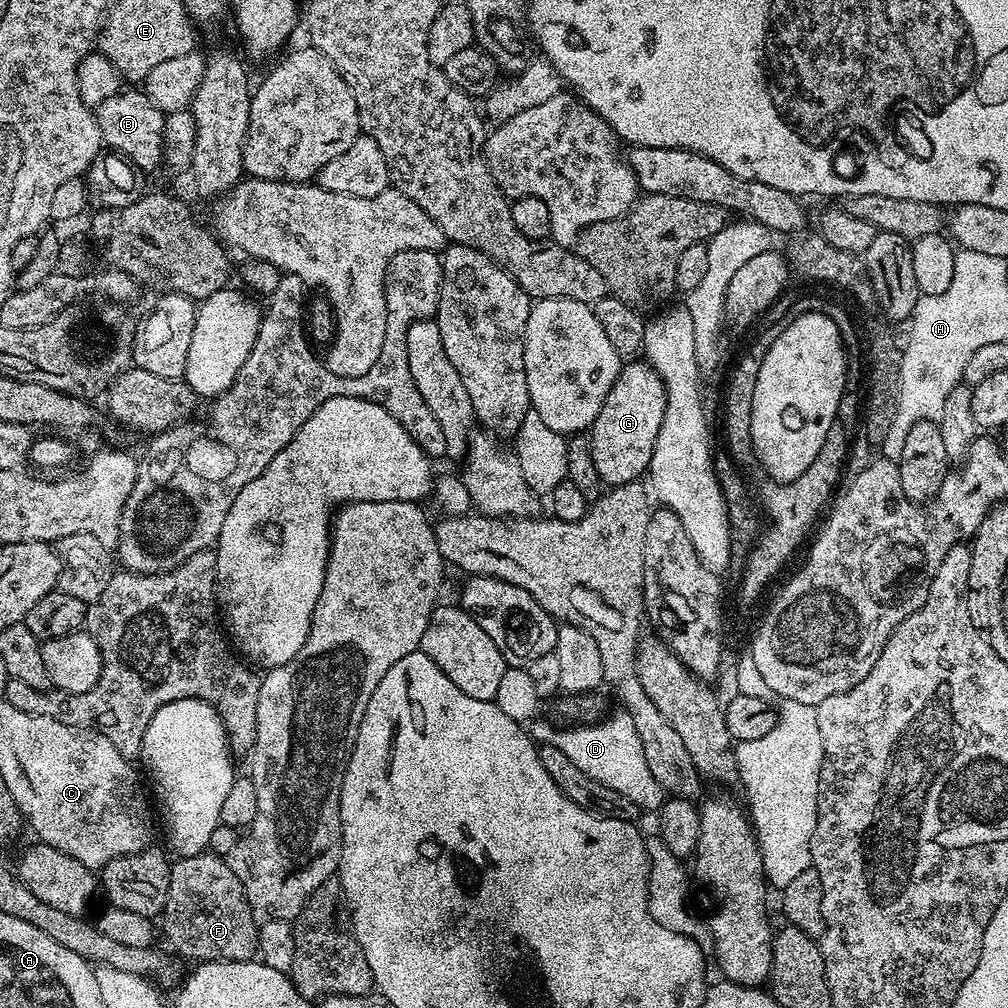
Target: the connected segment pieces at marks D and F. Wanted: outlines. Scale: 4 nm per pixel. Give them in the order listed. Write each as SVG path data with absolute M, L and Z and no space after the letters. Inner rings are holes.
M624 710L618 712L617 716L612 716L609 720L597 719L595 722L580 722L575 726L568 726L572 728L544 728L540 732L539 739L550 746L558 746L558 750L562 750L562 754L566 754L566 758L570 758L570 762L574 762L574 766L582 770L582 774L590 774L590 778L598 778L602 786L610 786L610 790L618 790L618 794L630 798L630 802L634 802L637 809L659 809L666 799L664 787L658 782L658 778L654 778L654 774L650 774L646 754L642 752L642 738L638 738L638 730L634 730L631 716Z
M207 850L197 856L181 856L172 864L163 920L162 936L178 955L191 962L242 962L256 956L260 929L248 909L242 882L234 878L225 857Z

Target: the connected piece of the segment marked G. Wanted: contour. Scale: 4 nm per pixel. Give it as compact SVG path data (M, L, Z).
M628 362L621 367L620 379L616 381L616 384L610 390L610 394L606 398L606 402L602 402L602 410L598 410L598 418L593 422L590 429L590 439L592 441L592 453L594 454L594 466L598 469L601 481L605 485L615 486L618 484L631 484L639 481L649 471L648 463L651 461L651 455L654 454L655 443L658 439L660 429L662 429L663 415L666 414L667 408L667 390L664 388L662 378L656 373L655 369L647 362L641 362L641 364L632 364L636 362Z

